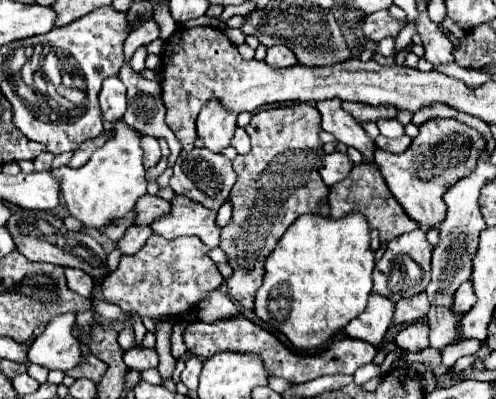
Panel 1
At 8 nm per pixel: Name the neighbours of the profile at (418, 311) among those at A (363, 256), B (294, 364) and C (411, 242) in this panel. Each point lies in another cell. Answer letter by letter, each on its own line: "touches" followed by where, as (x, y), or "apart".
A: apart
B: apart
C: touches (409, 297)

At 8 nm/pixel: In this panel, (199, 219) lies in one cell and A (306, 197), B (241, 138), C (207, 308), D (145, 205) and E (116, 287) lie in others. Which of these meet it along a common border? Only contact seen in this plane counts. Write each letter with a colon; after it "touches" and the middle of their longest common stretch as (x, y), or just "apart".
A: touches (219, 236)
B: apart
C: apart
D: touches (161, 214)
E: touches (183, 236)

